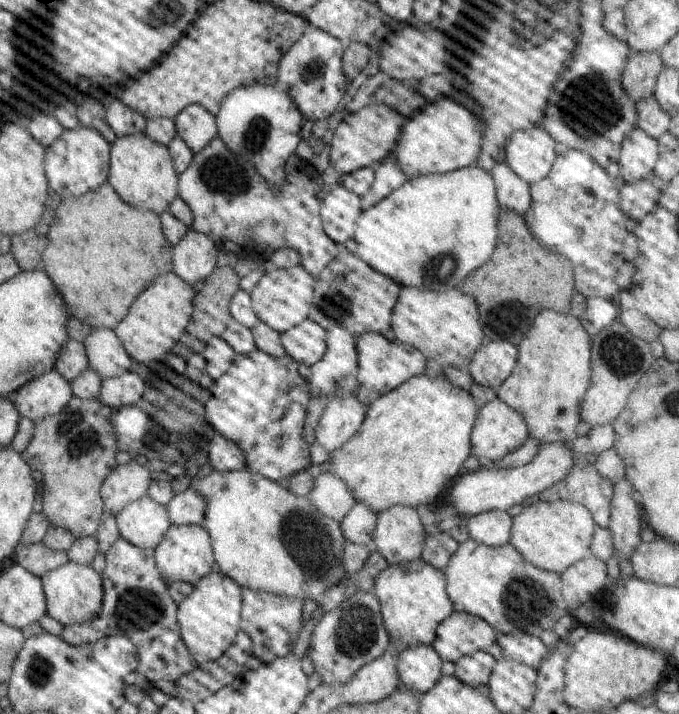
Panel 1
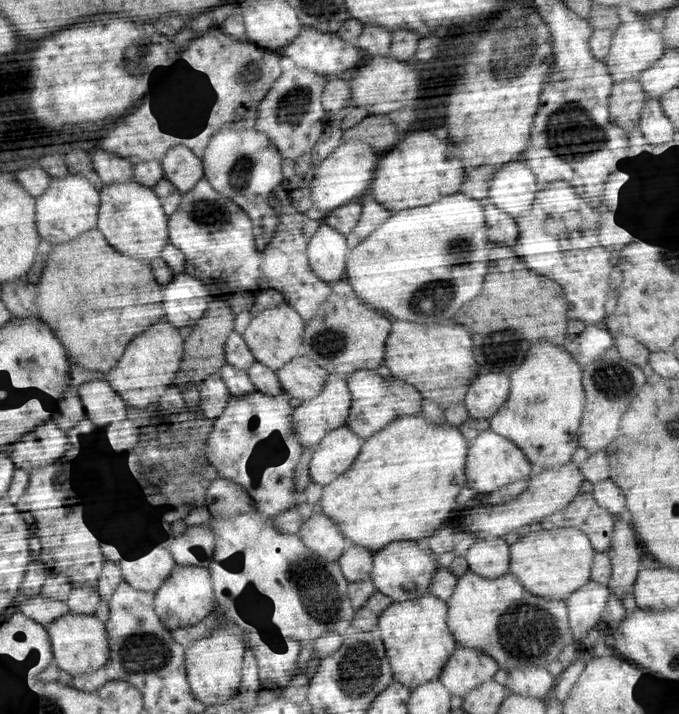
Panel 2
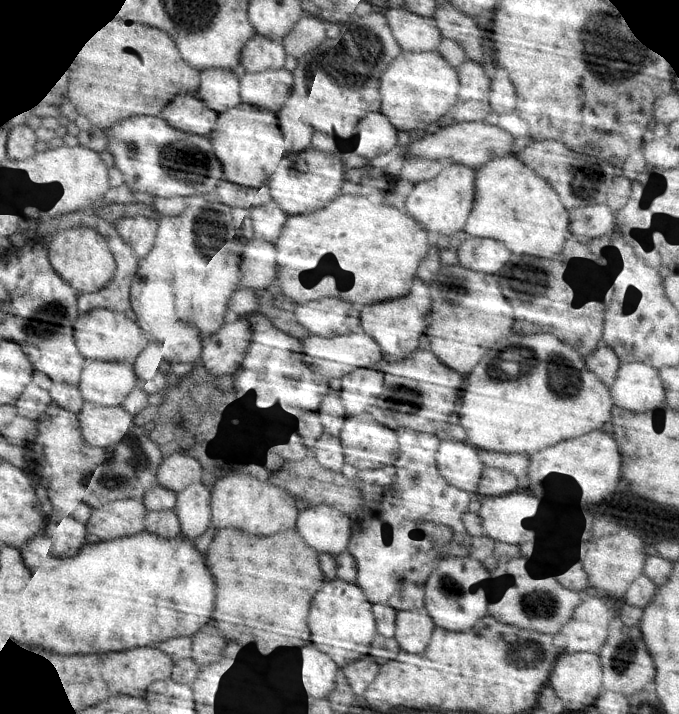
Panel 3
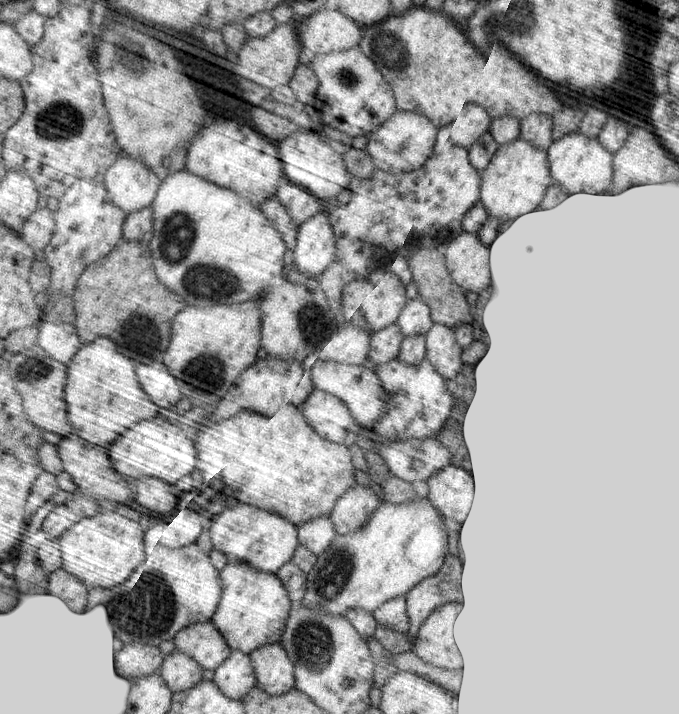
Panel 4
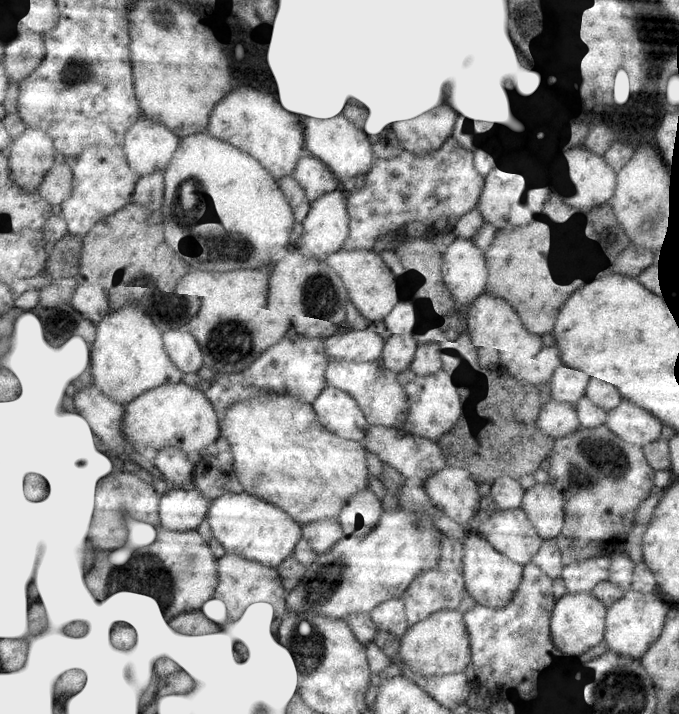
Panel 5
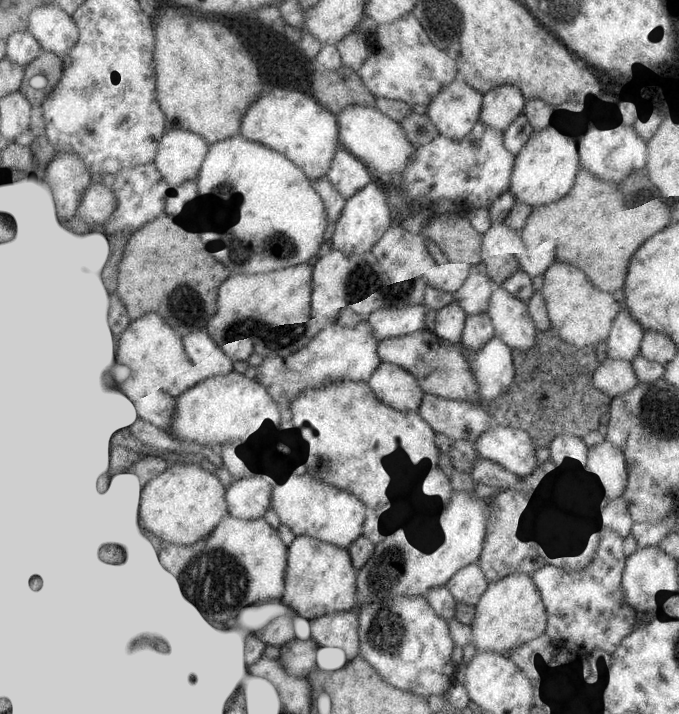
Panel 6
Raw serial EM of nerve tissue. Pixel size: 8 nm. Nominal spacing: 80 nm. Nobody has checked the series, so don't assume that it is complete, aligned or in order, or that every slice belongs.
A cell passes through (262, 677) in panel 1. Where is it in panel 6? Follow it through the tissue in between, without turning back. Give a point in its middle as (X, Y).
(493, 682)

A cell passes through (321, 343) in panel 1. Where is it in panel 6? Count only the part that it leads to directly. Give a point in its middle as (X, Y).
(387, 324)

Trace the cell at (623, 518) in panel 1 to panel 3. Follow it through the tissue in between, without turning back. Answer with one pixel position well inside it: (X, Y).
(464, 31)

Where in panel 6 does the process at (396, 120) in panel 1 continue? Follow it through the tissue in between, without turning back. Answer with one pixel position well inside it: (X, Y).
(381, 144)

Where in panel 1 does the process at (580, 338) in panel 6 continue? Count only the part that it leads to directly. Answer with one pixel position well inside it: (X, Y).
(158, 317)

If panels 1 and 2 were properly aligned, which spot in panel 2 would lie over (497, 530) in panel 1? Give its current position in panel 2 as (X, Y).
(498, 558)

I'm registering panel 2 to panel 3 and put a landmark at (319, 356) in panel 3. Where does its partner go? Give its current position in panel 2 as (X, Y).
(297, 435)

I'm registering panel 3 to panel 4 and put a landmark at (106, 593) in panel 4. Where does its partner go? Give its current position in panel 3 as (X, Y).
(385, 59)

